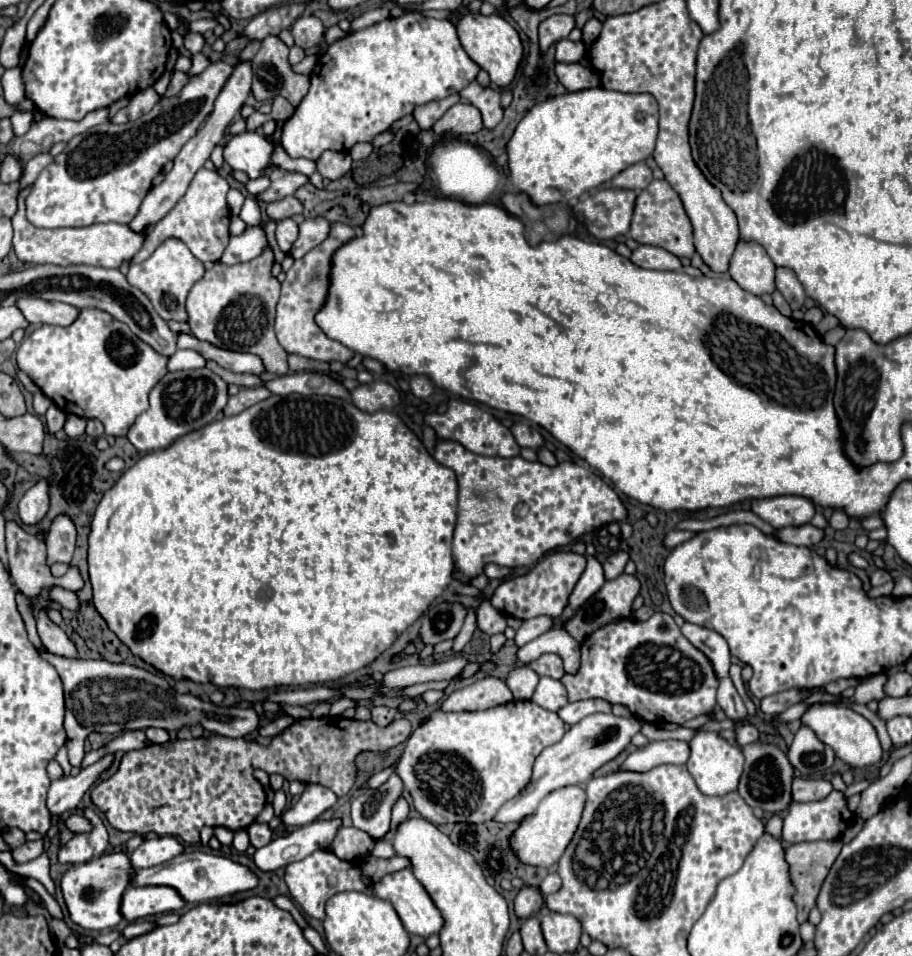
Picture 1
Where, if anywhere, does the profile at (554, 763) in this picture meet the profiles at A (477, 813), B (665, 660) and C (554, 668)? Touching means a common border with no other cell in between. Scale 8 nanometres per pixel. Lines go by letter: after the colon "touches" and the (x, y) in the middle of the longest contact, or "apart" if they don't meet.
A: touches (531, 773)
B: touches (637, 718)
C: apart

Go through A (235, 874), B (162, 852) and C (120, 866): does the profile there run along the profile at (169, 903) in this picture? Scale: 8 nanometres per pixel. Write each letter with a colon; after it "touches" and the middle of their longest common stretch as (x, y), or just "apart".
A: touches (160, 886)
B: apart
C: touches (120, 904)

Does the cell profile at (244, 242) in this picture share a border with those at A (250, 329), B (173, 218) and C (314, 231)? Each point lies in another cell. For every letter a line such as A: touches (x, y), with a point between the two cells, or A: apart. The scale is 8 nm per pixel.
A: touches (240, 263)
B: touches (224, 248)
C: apart

